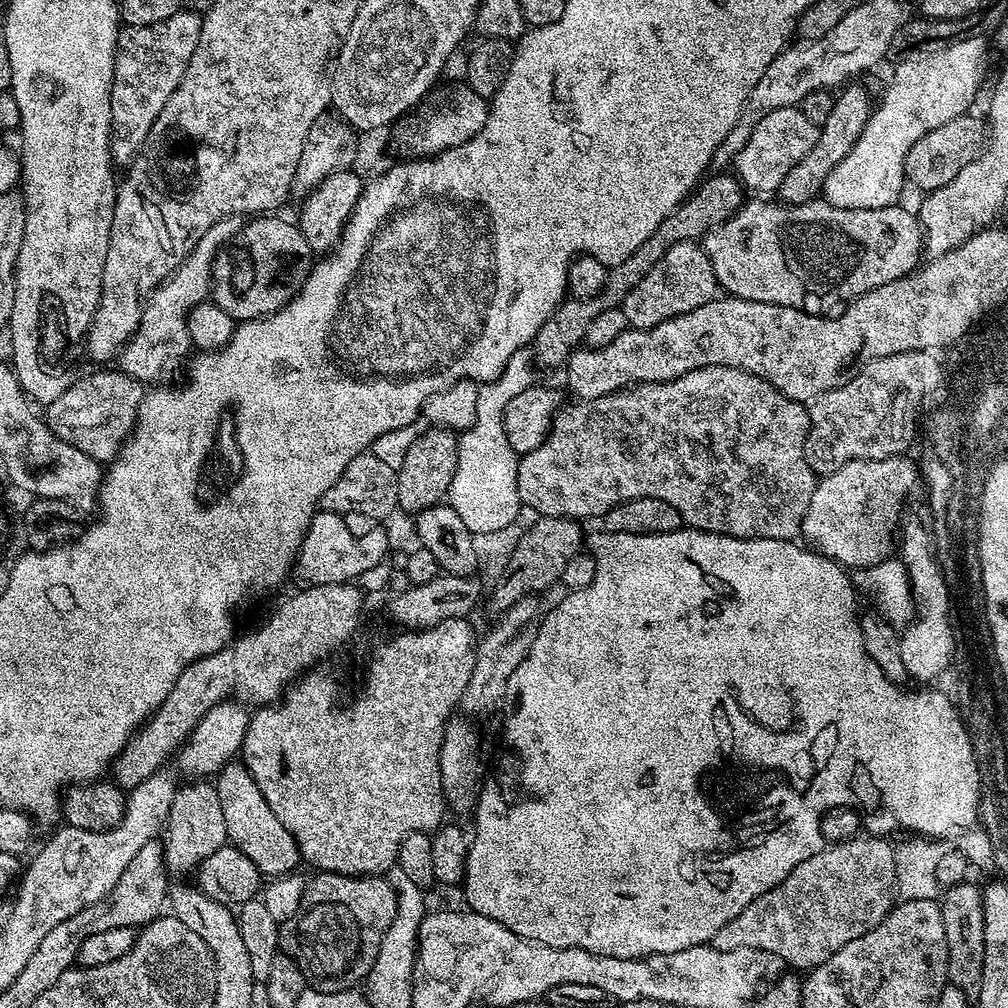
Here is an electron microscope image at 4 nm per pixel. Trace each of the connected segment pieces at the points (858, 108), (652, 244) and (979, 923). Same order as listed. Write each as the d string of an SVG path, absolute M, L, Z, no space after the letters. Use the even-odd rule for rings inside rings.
M847 85L839 91L839 94L835 97L830 116L819 127L820 134L816 144L798 164L794 165L794 168L790 170L790 174L786 174L786 178L782 178L778 196L783 203L805 204L817 199L821 195L826 182L826 174L830 174L830 170L850 152L850 147L854 146L854 142L861 136L861 132L865 128L865 123L869 120L874 106L872 101L870 102L867 92L856 85Z
M728 172L715 173L714 177L707 177L697 185L692 195L679 205L662 225L654 230L654 234L642 242L629 258L609 267L607 280L602 290L594 298L586 300L565 299L542 324L532 343L532 352L535 361L548 368L560 367L570 357L575 348L583 341L586 329L590 322L602 314L604 310L619 308L623 305L626 296L642 278L657 265L666 250L680 241L701 239L710 230L728 221L746 200L746 192L739 180ZM710 178L710 179L709 179Z
M972 882L955 884L952 888L945 888L942 892L942 899L939 901L942 910L942 922L946 926L946 950L948 951L948 983L958 986L958 990L962 990L970 998L979 997L982 990L982 962L984 961L984 943L986 942L986 930L984 929L984 898L979 887L975 888Z

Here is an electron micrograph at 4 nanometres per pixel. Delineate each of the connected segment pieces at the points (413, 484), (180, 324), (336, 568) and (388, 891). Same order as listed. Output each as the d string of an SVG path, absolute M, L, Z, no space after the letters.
M432 426L411 443L405 452L402 466L396 473L399 511L415 514L439 505L448 495L454 470L458 466L458 436L455 431L443 426Z
M223 216L221 220L214 222L214 226L210 226L210 230L202 234L202 238L198 238L198 246L190 250L188 257L179 264L175 272L154 289L144 306L138 330L120 350L119 371L126 373L132 380L152 386L159 381L156 380L159 376L166 375L179 362L180 356L189 355L188 348L190 349L192 340L187 332L188 312L194 305L209 299L212 291L212 259L221 248L236 239L241 227L240 216Z
M317 511L312 517L308 533L300 547L298 572L305 585L342 584L355 581L370 566L378 566L382 562L380 548L388 544L388 536L380 526L368 526L365 532L355 536L347 519L337 516L335 512Z
M320 872L307 881L300 908L279 925L279 951L304 972L309 989L346 992L367 977L383 936L394 922L397 891L384 876L343 876Z

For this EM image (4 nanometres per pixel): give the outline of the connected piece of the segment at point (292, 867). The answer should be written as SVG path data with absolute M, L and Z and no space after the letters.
M229 762L216 773L214 783L218 790L218 802L222 802L222 814L226 817L226 834L228 843L233 844L254 866L258 866L261 874L268 878L285 877L295 873L301 863L300 847L296 839L289 835L276 837L264 836L267 828L277 827L274 810L268 808L266 798L262 798L262 790L258 790L258 782L250 775L240 762Z

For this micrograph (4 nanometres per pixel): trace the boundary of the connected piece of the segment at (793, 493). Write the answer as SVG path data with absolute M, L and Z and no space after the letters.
M706 366L695 368L673 380L661 384L633 384L619 392L612 392L602 398L572 402L572 405L561 407L554 419L548 436L538 446L538 450L530 450L519 457L516 465L516 481L518 482L518 498L525 509L536 508L537 517L568 517L579 522L586 521L587 516L602 518L611 508L634 498L662 498L662 502L670 502L674 510L678 510L681 521L687 527L696 528L700 532L716 532L720 536L733 536L743 540L791 540L801 535L803 516L810 507L818 477L812 471L810 462L806 462L806 438L810 430L809 409L799 400L792 400L782 394L770 382L746 370L738 370L734 366Z

